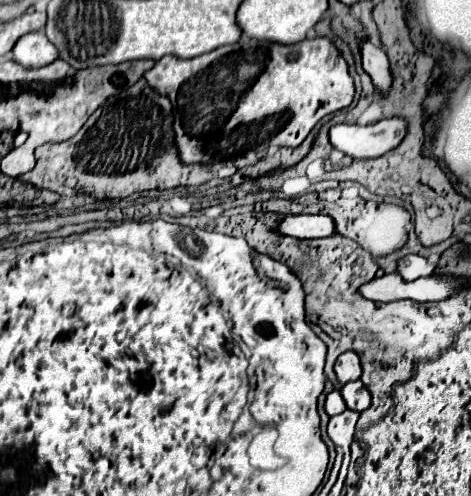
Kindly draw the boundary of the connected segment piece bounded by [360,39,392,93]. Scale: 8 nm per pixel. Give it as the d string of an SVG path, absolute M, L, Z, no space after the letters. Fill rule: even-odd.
M362 39L360 41L360 51L362 51L362 65L364 71L372 77L372 83L376 85L378 91L386 93L390 87L390 67L388 67L388 57L382 49L378 49L372 41Z

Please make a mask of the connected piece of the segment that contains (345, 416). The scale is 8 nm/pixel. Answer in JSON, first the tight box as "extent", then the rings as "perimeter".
{"extent":[328,411,358,465],"perimeter":[[[342,411],[340,415],[330,417],[328,423],[328,437],[334,441],[336,451],[342,455],[342,465],[350,459],[350,445],[354,439],[354,427],[358,421],[358,411]]]}

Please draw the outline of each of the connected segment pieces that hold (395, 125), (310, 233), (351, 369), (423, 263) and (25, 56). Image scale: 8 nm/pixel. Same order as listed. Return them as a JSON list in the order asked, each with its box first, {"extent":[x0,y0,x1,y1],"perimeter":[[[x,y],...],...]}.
[{"extent":[330,117,406,159],"perimeter":[[[398,117],[380,119],[378,123],[358,125],[342,123],[330,127],[330,143],[336,151],[352,159],[374,159],[394,149],[406,133],[406,123]]]},{"extent":[278,215,336,239],"perimeter":[[[288,215],[278,227],[280,233],[298,239],[316,239],[336,235],[336,223],[328,215]]]},{"extent":[334,351,362,385],"perimeter":[[[346,351],[338,357],[336,365],[334,365],[336,377],[338,381],[344,385],[348,381],[356,381],[362,375],[362,365],[360,365],[360,357],[354,351]]]},{"extent":[398,255,436,281],"perimeter":[[[406,255],[398,261],[398,273],[404,281],[416,281],[420,277],[428,277],[436,271],[436,265],[430,263],[422,255]]]},{"extent":[12,31,58,69],"perimeter":[[[32,31],[16,41],[16,47],[12,49],[12,59],[16,63],[22,63],[22,67],[36,69],[52,63],[58,59],[56,47],[46,39],[44,31]]]}]

